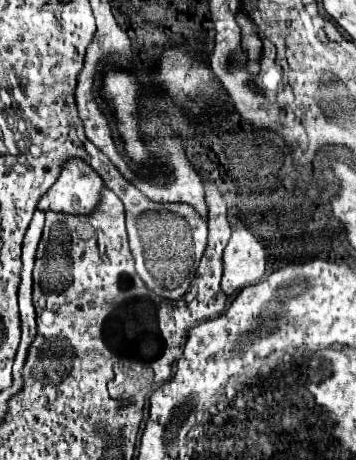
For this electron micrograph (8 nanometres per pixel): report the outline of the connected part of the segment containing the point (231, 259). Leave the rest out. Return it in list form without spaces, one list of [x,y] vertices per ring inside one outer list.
[[[235,230],[223,254],[221,290],[227,297],[255,284],[265,274],[265,250],[249,230]]]

